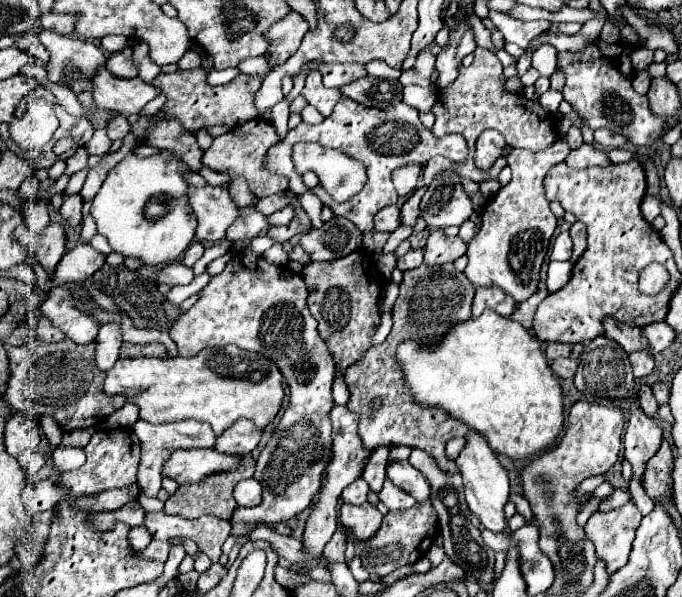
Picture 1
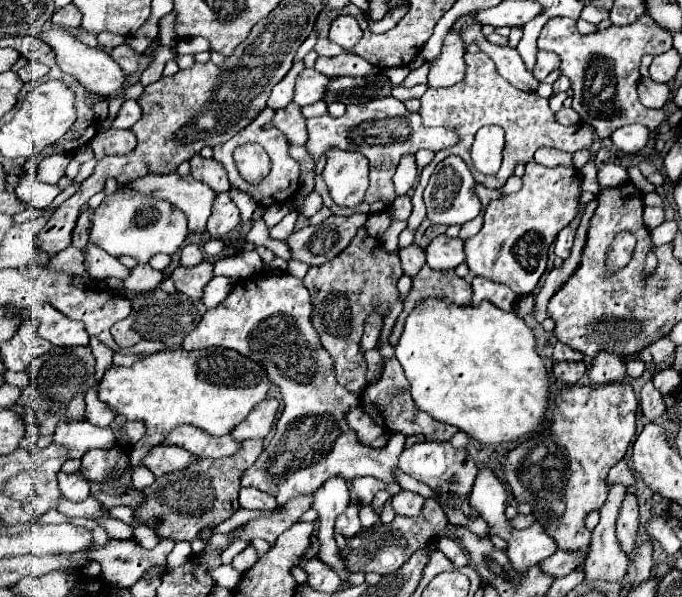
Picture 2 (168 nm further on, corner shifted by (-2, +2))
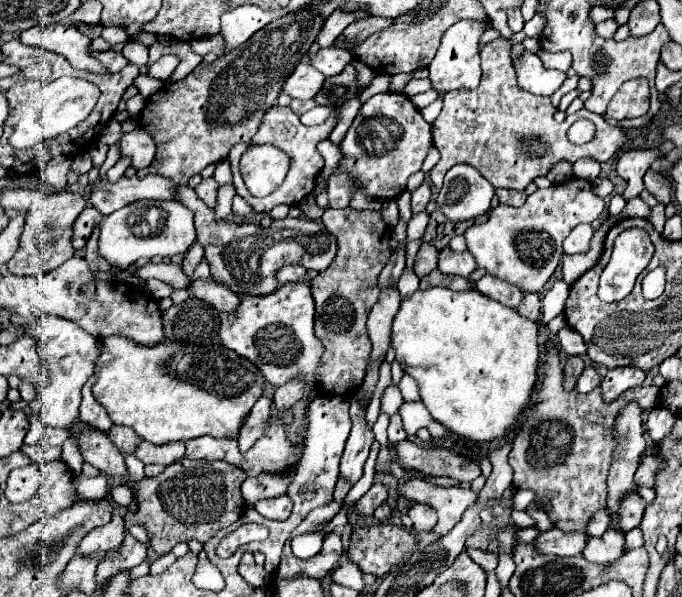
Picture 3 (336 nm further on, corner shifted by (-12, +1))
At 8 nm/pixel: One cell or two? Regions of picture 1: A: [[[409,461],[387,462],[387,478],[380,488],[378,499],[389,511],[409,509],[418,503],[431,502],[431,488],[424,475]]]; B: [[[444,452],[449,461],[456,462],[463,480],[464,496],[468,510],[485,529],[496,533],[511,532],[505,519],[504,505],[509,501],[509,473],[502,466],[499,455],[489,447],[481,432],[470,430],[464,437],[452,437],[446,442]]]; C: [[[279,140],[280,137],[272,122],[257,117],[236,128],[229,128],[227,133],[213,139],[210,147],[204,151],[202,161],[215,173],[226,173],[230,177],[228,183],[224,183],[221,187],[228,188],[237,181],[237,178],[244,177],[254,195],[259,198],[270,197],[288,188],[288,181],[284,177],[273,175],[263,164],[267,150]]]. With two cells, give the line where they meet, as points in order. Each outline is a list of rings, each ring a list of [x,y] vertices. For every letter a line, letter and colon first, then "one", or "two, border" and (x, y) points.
A: two, border (387, 478), (401, 489), (406, 490), (417, 501)
B: two, border (465, 436), (465, 443), (455, 461)
C: one

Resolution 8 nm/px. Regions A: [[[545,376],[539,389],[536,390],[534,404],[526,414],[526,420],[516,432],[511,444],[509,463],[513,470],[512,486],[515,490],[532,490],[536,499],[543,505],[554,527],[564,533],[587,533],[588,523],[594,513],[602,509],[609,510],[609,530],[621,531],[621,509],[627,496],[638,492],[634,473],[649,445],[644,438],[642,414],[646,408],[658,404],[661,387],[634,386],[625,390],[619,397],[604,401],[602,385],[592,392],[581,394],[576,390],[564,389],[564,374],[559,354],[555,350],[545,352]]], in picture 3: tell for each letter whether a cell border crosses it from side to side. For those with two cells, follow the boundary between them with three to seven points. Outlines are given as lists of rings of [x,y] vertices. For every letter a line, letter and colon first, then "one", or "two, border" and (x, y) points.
A: two, border (642, 410), (634, 402), (630, 402), (616, 416), (616, 445), (606, 479), (607, 508)

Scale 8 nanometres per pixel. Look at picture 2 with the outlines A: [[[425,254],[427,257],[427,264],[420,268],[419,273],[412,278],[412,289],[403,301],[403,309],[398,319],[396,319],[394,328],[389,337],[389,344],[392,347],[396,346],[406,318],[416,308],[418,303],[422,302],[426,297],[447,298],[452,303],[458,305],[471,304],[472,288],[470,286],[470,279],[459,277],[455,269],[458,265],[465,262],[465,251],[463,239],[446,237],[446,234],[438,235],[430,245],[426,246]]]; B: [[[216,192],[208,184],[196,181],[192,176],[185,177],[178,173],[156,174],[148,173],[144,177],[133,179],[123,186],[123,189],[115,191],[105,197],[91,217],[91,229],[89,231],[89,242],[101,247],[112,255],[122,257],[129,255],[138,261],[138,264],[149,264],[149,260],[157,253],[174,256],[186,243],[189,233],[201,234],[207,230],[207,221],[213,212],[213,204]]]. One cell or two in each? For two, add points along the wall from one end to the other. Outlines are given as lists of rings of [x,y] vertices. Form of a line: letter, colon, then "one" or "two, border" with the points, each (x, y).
A: two, border (427, 263), (435, 270), (454, 270)
B: two, border (123, 190), (137, 191), (158, 199), (168, 200), (185, 216), (187, 229), (190, 232)

